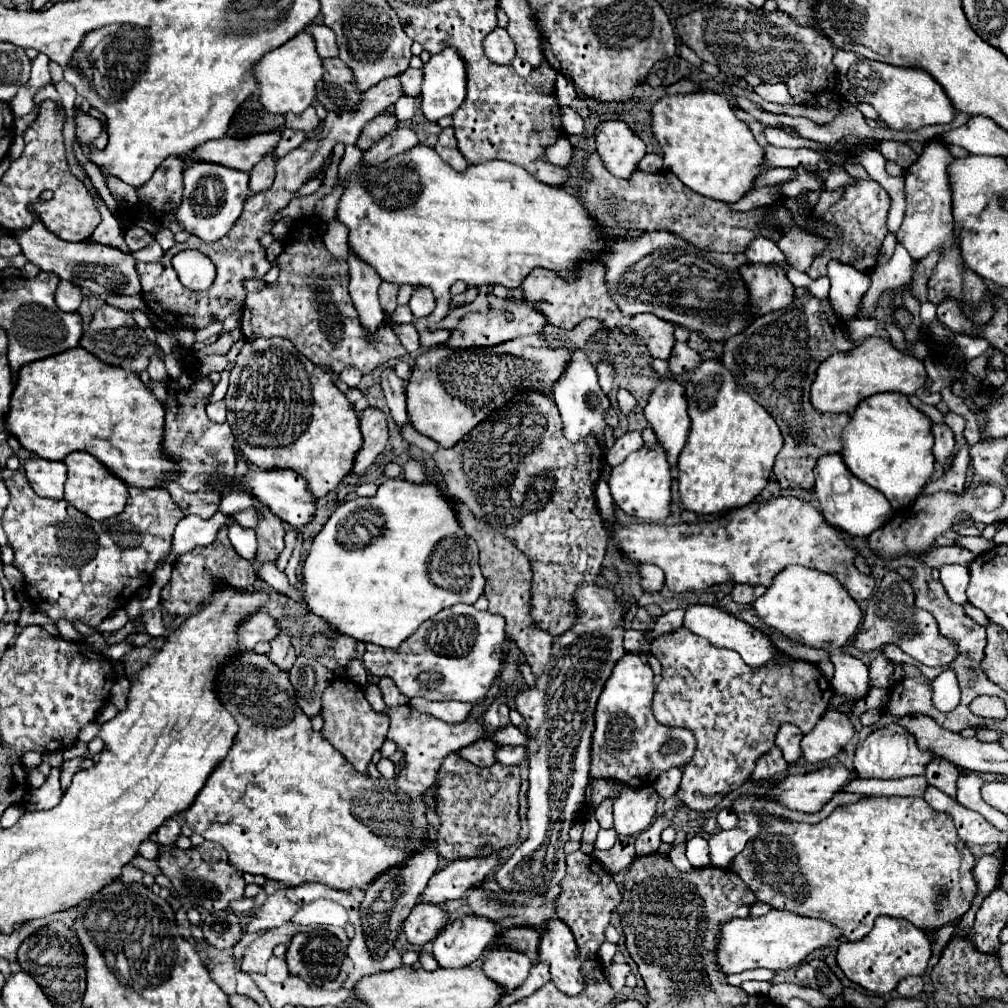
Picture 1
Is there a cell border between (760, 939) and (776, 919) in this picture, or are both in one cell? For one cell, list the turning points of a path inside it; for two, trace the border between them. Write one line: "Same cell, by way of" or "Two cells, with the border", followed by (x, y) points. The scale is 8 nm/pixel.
Same cell, by way of (772, 931)

